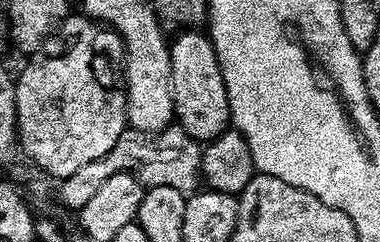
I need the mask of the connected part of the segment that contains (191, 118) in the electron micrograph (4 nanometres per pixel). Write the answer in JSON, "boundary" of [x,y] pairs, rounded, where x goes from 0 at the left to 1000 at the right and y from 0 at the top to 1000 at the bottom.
{"boundary":[[[484,124],[445,169],[447,368],[458,409],[458,471],[466,525],[524,587],[550,587],[608,525],[600,388],[568,240],[563,178],[532,124]]]}

